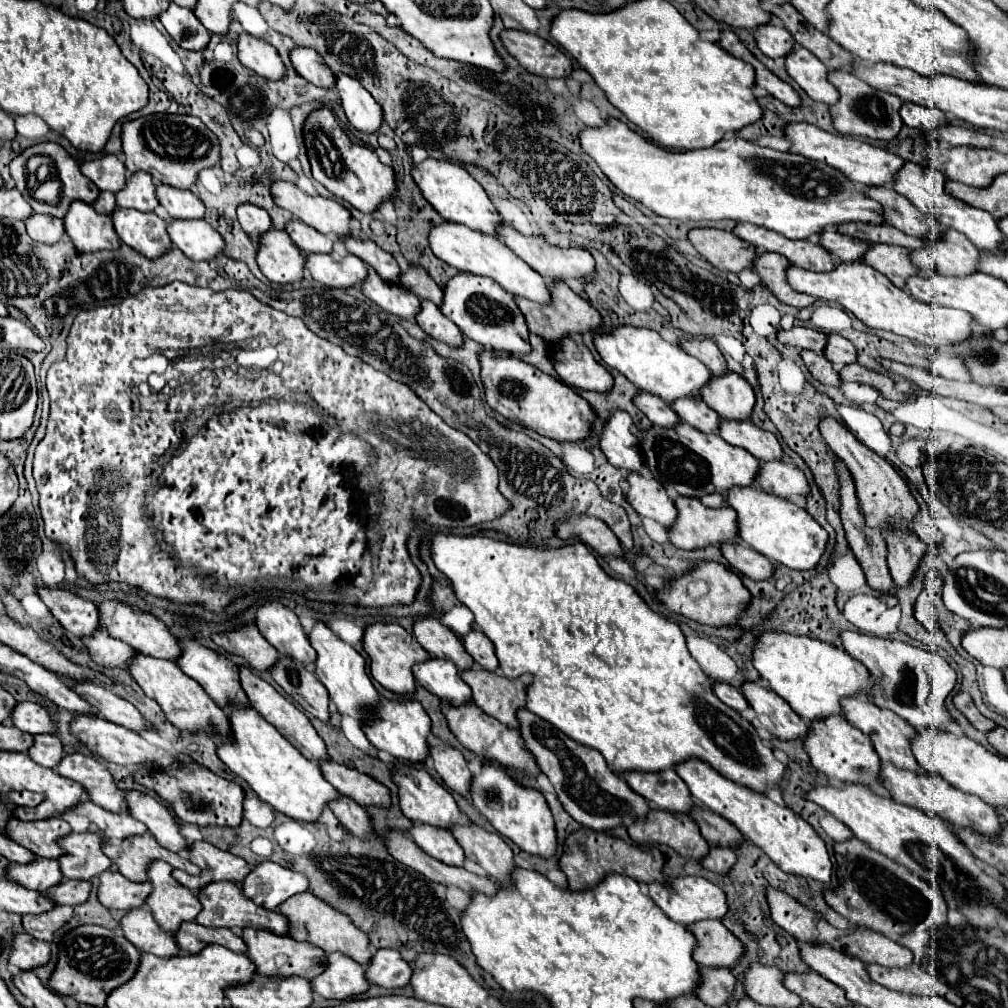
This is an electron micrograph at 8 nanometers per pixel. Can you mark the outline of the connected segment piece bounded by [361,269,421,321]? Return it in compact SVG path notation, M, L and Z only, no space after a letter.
M371 269L371 277L367 277L361 285L361 291L367 299L371 299L375 305L379 305L383 311L397 315L401 319L407 321L415 321L415 313L419 313L419 299L403 289L397 287L397 283L387 283L383 281L373 269Z

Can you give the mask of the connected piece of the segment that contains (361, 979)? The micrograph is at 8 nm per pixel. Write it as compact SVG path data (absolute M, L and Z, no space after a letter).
M329 953L325 971L311 979L313 991L327 999L351 999L367 991L369 981L365 979L365 969L351 957L343 953Z

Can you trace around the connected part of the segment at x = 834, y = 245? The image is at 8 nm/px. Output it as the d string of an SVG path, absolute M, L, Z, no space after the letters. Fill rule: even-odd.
M825 229L821 233L821 241L819 241L819 245L823 249L827 249L839 261L861 261L863 253L867 251L867 243L863 243L863 247L861 247L861 243L863 241L841 235L835 229Z

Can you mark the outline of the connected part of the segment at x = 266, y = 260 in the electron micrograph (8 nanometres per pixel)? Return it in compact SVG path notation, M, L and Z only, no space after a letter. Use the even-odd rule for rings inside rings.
M269 229L259 245L257 263L273 283L297 283L305 275L307 253L303 253L285 231Z

